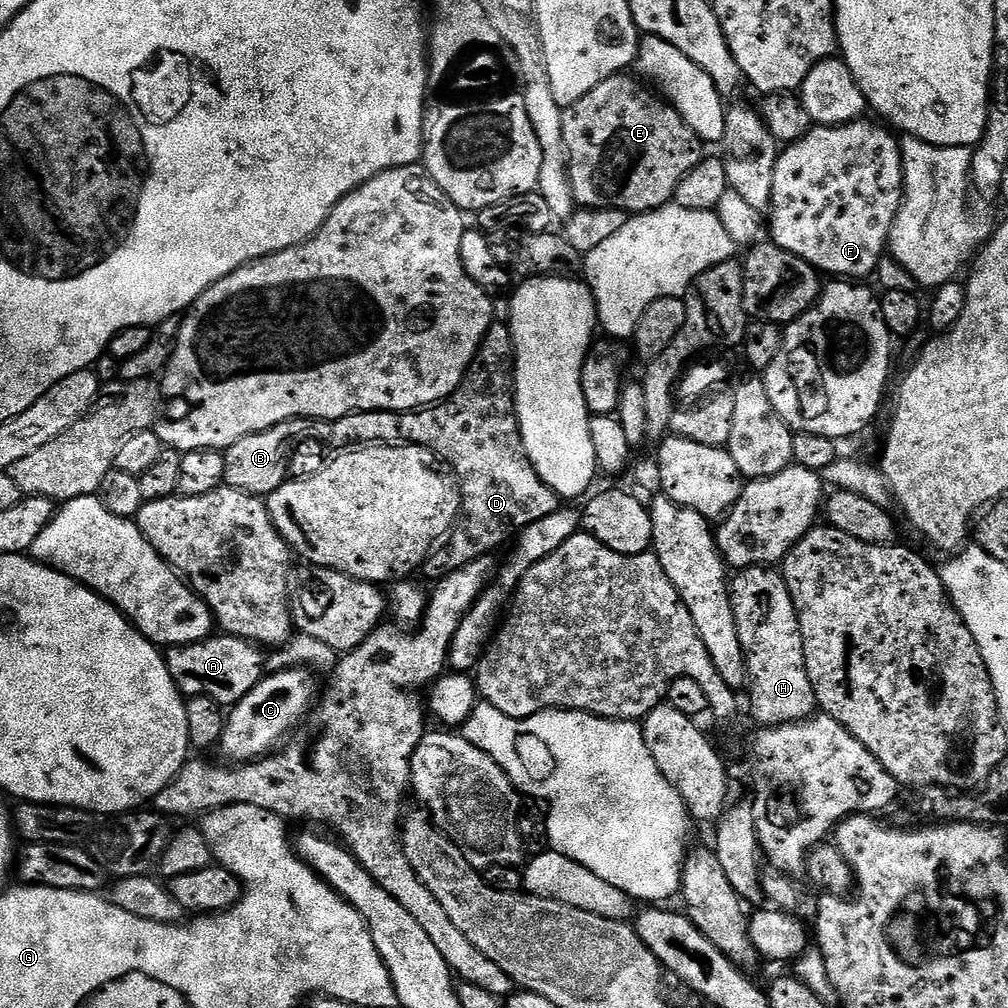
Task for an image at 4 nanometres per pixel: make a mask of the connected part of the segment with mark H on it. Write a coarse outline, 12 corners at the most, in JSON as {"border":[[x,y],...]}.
{"border":[[775,567],[728,585],[757,725],[817,711],[800,613]]}

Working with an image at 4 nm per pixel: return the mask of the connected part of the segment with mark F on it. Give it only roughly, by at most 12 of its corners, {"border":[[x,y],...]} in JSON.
{"border":[[814,126],[774,162],[771,243],[860,282],[904,197],[900,140]]}

